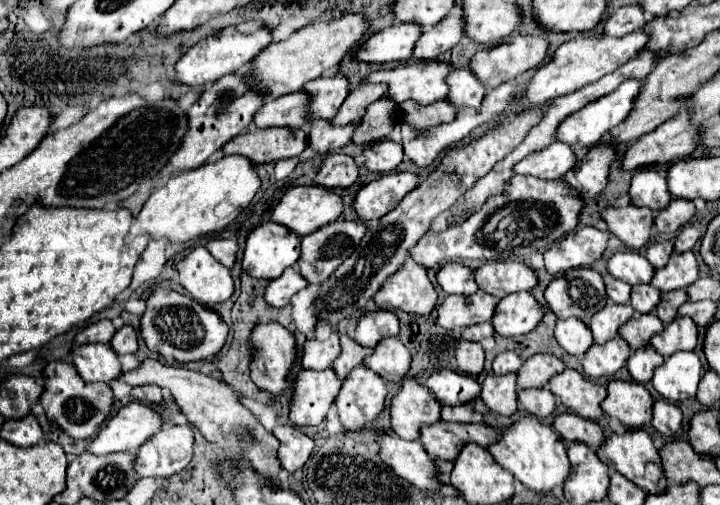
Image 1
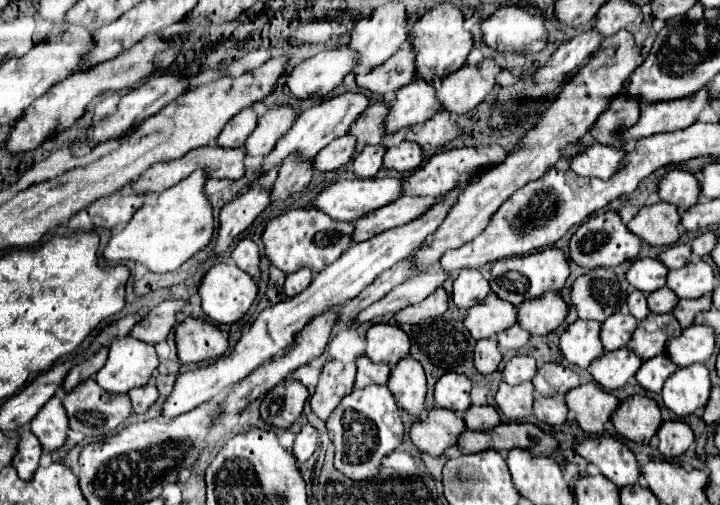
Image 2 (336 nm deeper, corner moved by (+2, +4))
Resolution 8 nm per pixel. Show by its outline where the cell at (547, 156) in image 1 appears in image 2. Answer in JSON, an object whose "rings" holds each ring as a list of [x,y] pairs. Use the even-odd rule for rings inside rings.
{"rings":[[[594,142],[594,148],[590,148],[590,152],[582,152],[582,156],[576,156],[574,160],[570,160],[570,170],[574,170],[578,176],[608,180],[620,170],[620,162],[624,154],[626,154],[626,148],[602,146]]]}

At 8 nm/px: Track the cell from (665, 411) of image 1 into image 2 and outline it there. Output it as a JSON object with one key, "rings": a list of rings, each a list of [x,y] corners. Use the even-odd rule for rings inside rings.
{"rings":[[[668,420],[658,430],[658,452],[666,458],[676,458],[688,450],[694,442],[694,434],[688,424],[680,420]]]}

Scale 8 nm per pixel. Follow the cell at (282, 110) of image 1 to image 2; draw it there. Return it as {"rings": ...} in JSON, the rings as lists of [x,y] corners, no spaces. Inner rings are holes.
{"rings":[[[246,108],[242,112],[238,112],[220,132],[220,136],[216,138],[216,144],[222,148],[242,148],[246,138],[252,134],[252,130],[256,128],[256,112],[252,108]]]}

